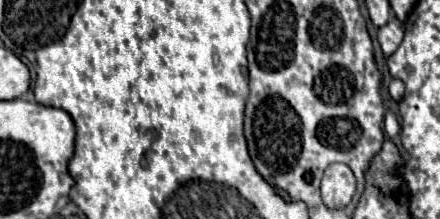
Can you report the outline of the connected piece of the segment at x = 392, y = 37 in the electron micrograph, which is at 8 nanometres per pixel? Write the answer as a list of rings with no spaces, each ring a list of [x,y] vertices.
[[[391,18],[385,28],[379,28],[379,46],[383,50],[383,56],[389,58],[403,40],[403,24],[397,18]]]

